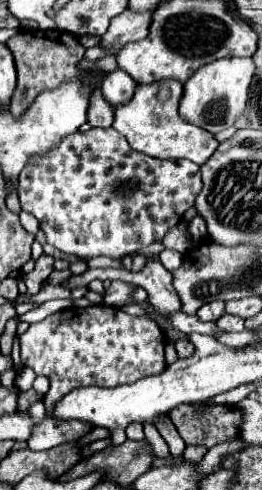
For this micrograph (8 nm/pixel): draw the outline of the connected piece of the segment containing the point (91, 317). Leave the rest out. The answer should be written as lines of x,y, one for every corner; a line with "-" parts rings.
96,304
88,308
76,308
70,306
66,310
60,310
48,318
44,318
38,324
32,324
22,336
20,336
20,350
22,350
22,360
24,366
32,368
36,374
44,374
50,380
50,390
44,394
44,406
46,406
46,418
32,428
32,434
28,438
28,448
34,450
34,444
46,444
44,448
52,448
48,444
64,444
64,436
72,436
68,442
74,442
88,434
94,424
86,420
58,420
54,418
54,406
66,392
80,388
80,386
122,386
122,384
132,384
140,378
162,374
166,370
166,360
164,360
164,342
166,334
148,318
140,316
128,316
120,308
106,306
106,304

